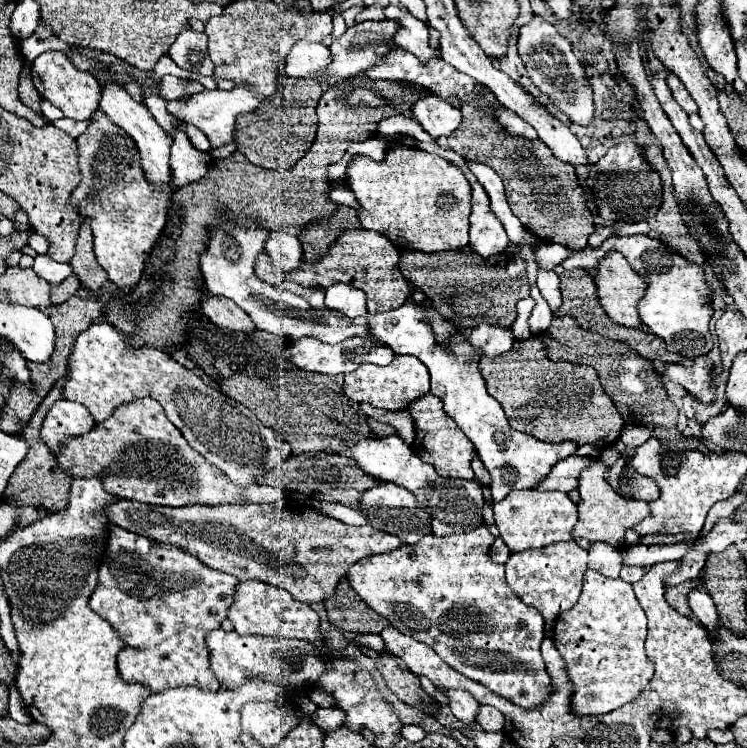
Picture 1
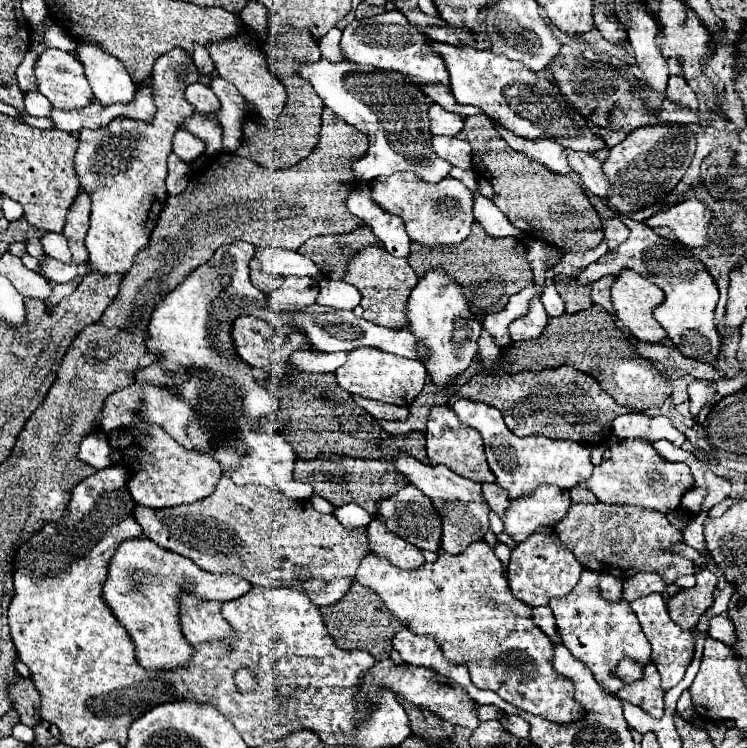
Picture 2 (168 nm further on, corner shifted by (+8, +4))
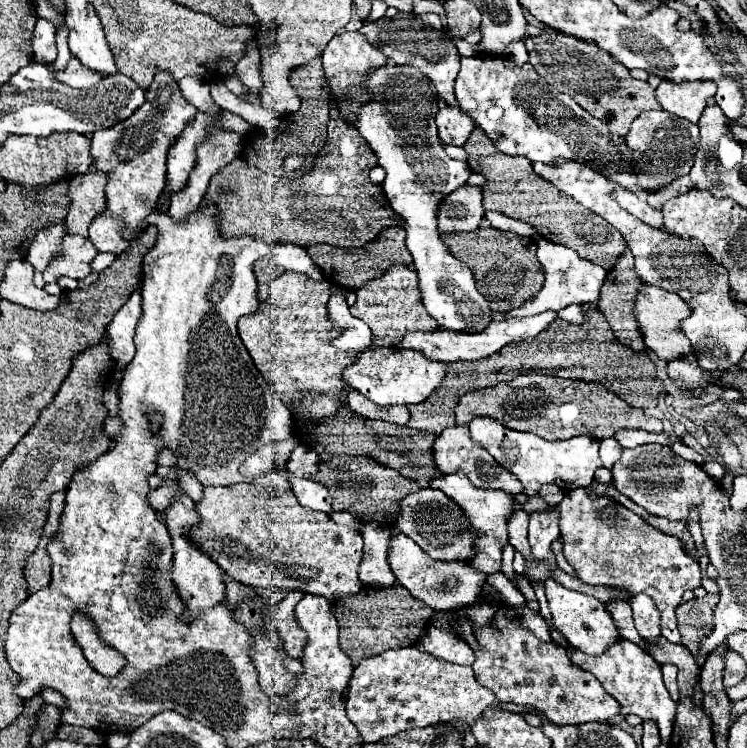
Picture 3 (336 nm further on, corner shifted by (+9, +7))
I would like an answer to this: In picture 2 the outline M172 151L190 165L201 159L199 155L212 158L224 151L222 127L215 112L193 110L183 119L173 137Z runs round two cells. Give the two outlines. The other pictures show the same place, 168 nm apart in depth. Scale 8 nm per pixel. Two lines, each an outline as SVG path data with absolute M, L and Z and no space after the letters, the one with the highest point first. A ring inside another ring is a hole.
M193 110L190 116L180 122L180 128L189 131L205 144L205 157L212 158L224 151L222 127L219 124L215 112Z
M177 128L172 142L172 151L183 160L183 162L193 165L199 161L199 155L203 157L205 144L183 128Z

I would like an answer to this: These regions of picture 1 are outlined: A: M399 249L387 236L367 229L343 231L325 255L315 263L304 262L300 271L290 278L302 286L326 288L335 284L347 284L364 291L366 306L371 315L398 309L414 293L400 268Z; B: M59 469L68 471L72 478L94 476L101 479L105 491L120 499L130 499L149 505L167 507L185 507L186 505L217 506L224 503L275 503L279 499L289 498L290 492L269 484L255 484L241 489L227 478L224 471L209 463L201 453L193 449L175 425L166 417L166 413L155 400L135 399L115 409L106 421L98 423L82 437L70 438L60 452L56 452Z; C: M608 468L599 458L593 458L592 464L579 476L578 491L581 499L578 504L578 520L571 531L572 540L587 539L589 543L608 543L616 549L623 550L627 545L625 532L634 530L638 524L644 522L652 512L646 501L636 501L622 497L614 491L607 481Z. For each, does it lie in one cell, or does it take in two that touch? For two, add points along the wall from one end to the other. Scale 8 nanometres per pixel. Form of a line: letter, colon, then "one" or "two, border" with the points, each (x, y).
A: one
B: one
C: one

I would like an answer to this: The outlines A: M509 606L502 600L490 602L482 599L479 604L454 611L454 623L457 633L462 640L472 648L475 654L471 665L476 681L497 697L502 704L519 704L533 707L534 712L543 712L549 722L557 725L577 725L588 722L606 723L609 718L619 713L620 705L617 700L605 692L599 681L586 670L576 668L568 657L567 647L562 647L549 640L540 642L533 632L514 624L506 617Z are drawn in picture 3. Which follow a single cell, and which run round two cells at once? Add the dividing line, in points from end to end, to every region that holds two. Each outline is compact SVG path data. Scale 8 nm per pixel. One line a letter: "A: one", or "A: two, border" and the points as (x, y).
A: one

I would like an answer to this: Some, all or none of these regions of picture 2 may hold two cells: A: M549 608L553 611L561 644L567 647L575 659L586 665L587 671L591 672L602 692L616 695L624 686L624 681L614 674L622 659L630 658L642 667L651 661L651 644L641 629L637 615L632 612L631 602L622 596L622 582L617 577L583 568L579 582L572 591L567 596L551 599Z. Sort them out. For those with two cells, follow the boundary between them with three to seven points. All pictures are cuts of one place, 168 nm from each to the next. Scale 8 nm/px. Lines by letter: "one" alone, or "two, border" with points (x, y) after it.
A: two, border (600, 574), (598, 579), (598, 589), (600, 592), (606, 598), (613, 601), (621, 596)

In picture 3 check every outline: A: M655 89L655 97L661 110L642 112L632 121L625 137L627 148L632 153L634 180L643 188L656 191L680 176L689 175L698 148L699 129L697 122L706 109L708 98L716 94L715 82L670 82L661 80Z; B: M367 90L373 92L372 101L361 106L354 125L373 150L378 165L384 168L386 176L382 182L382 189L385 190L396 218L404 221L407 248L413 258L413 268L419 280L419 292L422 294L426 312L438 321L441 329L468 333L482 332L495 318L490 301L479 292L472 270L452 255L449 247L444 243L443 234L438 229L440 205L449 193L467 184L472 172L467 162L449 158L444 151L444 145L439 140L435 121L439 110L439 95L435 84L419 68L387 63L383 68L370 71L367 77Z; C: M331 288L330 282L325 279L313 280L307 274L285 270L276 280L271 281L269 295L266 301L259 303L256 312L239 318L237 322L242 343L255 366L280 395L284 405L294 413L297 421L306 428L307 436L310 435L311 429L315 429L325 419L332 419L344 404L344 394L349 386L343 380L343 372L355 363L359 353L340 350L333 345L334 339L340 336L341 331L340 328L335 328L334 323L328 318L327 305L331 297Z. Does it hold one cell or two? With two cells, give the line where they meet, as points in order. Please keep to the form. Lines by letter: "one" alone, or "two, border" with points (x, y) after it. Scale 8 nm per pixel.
A: two, border (661, 110), (670, 111), (696, 124)
B: one
C: one

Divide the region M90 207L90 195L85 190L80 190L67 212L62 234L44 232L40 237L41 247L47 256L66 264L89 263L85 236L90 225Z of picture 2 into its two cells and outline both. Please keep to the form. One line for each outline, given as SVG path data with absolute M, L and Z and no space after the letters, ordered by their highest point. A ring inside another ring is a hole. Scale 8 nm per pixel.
M80 190L69 212L67 212L62 234L67 239L74 265L87 265L89 263L87 248L85 248L85 236L90 225L90 207L90 195L87 195L85 190Z
M44 232L40 240L41 247L47 256L62 263L73 263L67 239L63 234Z

